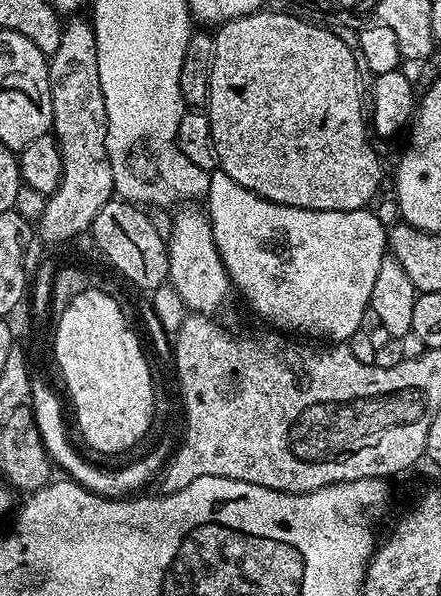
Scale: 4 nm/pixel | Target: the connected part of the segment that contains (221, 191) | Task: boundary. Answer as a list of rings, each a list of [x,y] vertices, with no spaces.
[[[220,172],[210,173],[208,202],[213,239],[229,281],[241,289],[246,304],[259,317],[266,318],[273,325],[270,327],[289,336],[304,336],[329,344],[348,343],[362,329],[361,321],[370,313],[371,288],[375,288],[379,264],[387,256],[387,226],[372,214],[372,209],[308,210],[284,206],[259,197]]]

